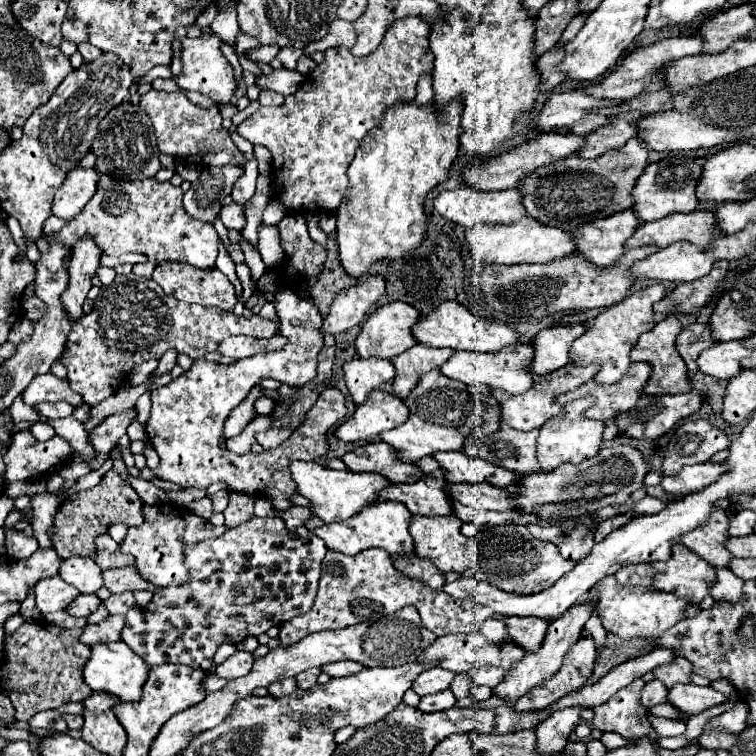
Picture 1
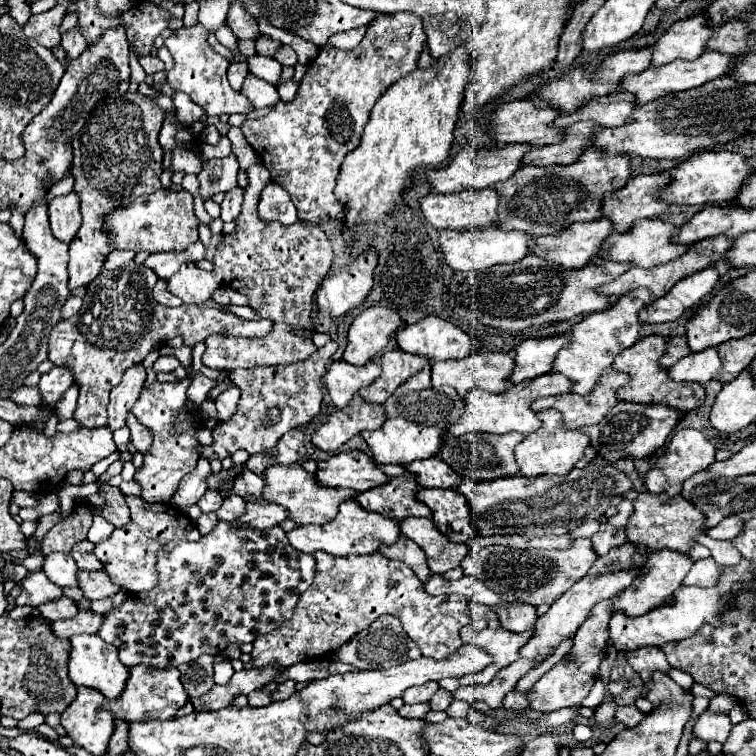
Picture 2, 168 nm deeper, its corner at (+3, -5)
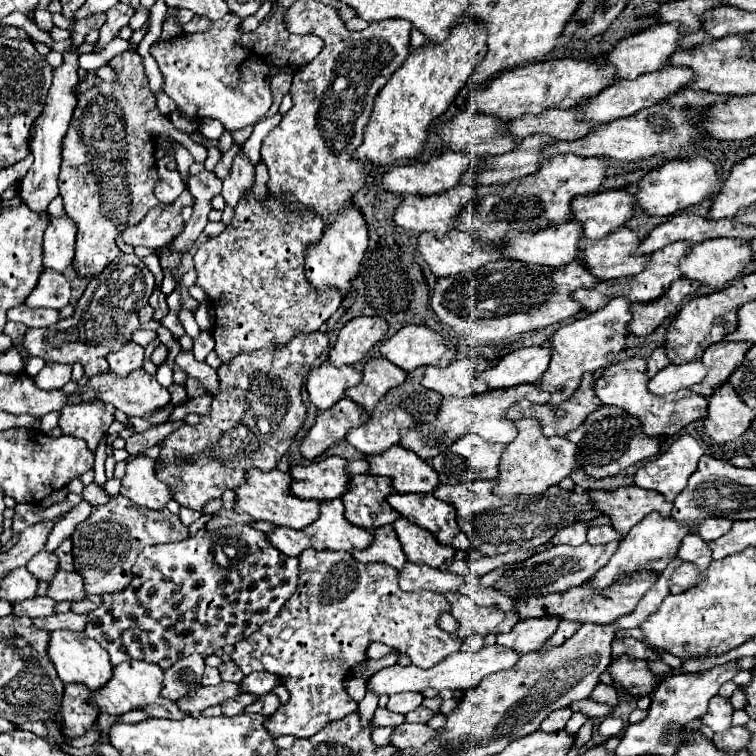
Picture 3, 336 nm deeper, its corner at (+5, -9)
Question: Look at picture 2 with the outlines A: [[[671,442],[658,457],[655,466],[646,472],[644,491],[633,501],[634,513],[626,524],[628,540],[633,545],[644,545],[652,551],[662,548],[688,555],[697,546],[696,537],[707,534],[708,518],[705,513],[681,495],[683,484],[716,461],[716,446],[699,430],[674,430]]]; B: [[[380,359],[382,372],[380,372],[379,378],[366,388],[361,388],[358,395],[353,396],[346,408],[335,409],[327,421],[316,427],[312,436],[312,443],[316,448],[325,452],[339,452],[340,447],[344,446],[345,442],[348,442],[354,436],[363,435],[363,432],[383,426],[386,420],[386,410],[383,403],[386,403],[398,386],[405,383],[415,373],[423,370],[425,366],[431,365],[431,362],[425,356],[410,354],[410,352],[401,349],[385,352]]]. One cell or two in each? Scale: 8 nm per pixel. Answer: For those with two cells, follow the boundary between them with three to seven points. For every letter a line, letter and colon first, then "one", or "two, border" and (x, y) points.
A: two, border (644, 490), (656, 494), (664, 493), (669, 496), (680, 495)
B: two, border (358, 395), (360, 394), (368, 401), (382, 405)

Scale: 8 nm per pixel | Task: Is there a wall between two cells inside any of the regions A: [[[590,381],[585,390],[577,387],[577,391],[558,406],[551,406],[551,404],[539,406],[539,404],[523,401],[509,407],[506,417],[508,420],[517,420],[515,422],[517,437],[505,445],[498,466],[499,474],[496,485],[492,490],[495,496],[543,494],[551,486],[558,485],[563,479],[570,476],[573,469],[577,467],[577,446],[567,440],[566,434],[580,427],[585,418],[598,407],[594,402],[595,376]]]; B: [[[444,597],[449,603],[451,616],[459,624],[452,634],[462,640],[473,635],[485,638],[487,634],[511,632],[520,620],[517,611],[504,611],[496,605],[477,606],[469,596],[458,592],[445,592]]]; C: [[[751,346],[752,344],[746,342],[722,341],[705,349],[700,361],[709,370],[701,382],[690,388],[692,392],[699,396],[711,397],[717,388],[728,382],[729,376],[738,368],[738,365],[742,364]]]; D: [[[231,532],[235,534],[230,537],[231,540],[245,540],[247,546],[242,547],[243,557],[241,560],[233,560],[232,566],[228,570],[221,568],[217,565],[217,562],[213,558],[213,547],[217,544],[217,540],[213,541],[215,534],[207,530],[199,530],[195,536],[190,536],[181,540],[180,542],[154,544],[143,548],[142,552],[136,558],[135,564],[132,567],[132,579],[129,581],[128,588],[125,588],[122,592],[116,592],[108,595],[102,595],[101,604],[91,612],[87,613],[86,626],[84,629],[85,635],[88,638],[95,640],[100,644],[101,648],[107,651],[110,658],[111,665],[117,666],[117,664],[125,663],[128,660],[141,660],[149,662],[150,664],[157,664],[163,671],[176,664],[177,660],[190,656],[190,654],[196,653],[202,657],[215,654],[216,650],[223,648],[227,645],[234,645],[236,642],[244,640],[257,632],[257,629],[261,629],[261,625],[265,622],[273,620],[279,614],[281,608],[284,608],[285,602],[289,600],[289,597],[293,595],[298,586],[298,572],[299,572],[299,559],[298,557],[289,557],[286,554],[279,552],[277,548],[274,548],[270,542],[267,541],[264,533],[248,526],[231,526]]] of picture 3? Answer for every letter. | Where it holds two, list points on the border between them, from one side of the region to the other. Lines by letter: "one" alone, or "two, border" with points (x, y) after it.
A: two, border (517, 420), (532, 417), (546, 436), (565, 437)
B: one
C: one
D: one

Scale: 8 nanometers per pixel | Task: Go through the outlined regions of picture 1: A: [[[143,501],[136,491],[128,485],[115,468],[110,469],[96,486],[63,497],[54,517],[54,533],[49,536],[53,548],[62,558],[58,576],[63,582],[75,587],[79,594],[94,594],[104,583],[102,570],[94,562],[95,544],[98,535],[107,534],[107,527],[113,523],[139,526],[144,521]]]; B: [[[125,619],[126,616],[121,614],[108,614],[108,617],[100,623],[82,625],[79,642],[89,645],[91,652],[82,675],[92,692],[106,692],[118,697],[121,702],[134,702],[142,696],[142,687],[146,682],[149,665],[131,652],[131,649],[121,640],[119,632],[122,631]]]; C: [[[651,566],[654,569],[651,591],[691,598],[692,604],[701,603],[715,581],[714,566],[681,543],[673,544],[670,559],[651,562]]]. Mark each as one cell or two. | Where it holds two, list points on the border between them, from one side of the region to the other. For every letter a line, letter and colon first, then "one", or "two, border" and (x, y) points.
A: two, border (92, 558), (82, 554), (73, 554), (62, 559)
B: two, border (120, 640), (95, 642), (90, 646)
C: one

